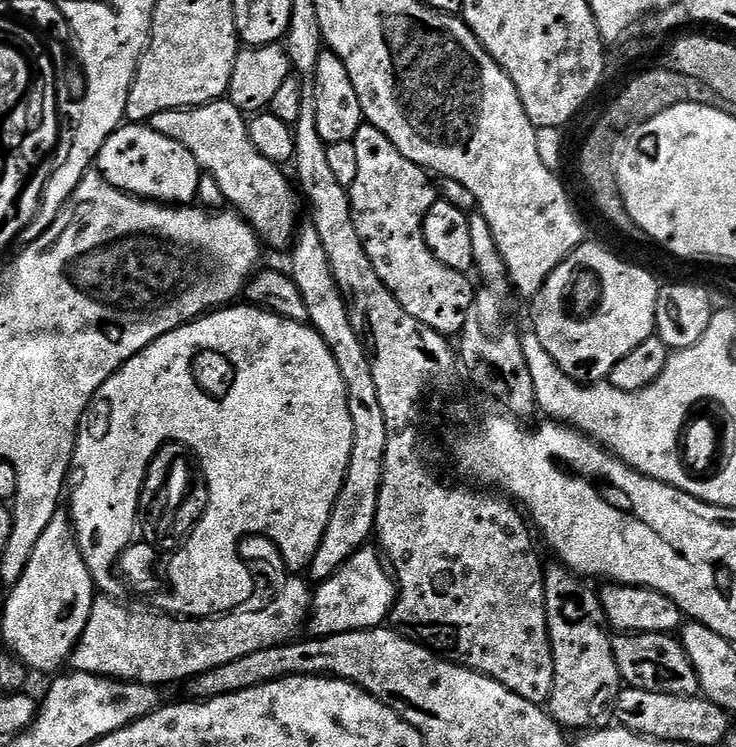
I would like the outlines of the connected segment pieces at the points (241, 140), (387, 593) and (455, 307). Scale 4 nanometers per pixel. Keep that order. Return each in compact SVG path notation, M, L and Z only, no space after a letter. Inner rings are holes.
M221 98L197 108L162 110L152 116L150 126L166 138L182 142L182 146L194 154L201 173L213 176L225 201L243 216L267 247L268 244L285 250L293 247L298 236L296 219L300 216L300 204L302 208L301 197L293 181L284 177L285 169L270 162L270 158L262 158L262 154L254 150L254 142L250 142L248 133L248 120L238 106Z
M365 546L356 551L330 579L319 581L312 593L307 631L312 631L309 633L317 637L379 628L391 617L397 595L398 585L385 557L375 547Z
M367 122L361 124L356 137L352 139L354 151L358 153L358 175L355 176L352 187L348 189L348 197L352 203L354 226L358 230L358 238L362 238L362 246L366 250L366 258L374 266L378 278L382 278L385 286L398 298L402 310L418 318L418 322L426 322L434 330L449 338L455 337L466 326L466 318L476 303L477 289L472 289L469 277L458 270L450 270L450 266L442 266L434 258L434 254L426 246L424 237L424 219L438 199L438 188L433 177L414 162L410 162L378 130Z

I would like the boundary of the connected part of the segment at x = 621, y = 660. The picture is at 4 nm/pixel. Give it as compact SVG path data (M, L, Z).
M626 632L612 636L614 662L620 671L621 681L629 688L650 690L654 694L674 694L675 696L694 696L700 692L698 674L675 635L667 632Z

